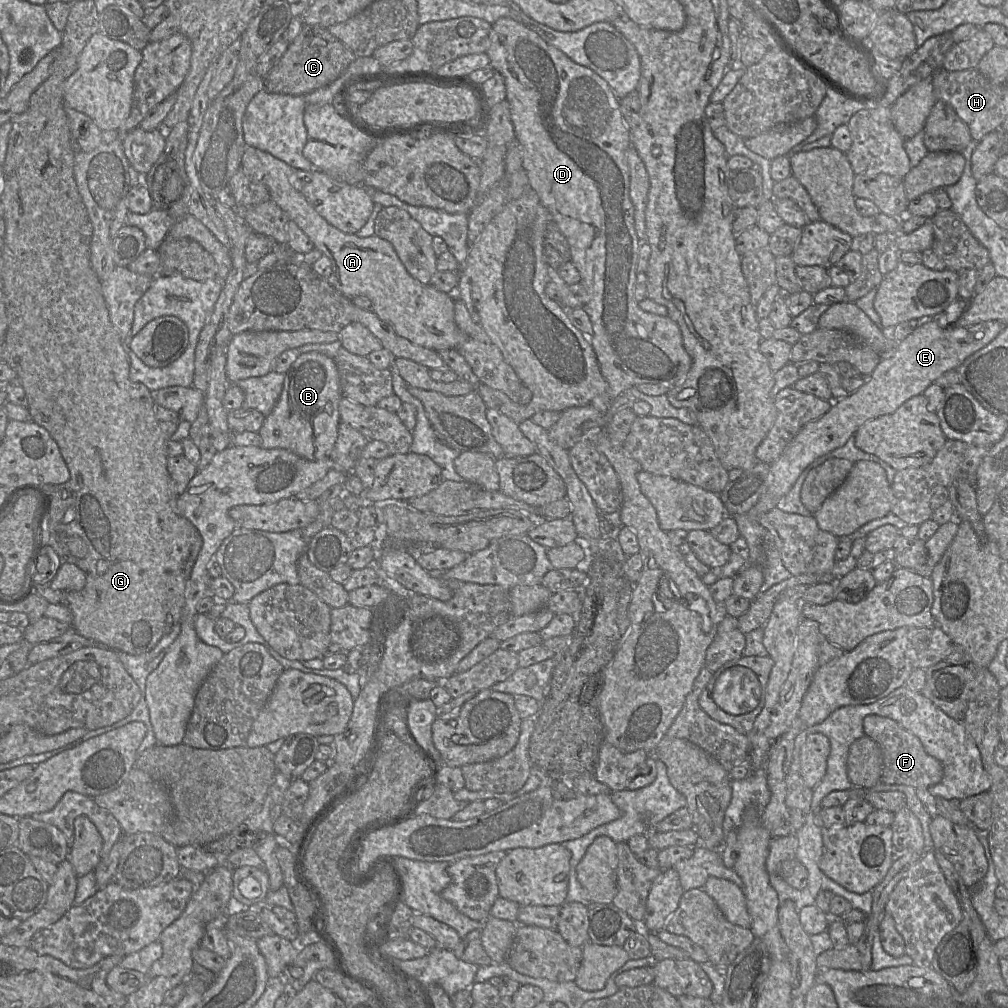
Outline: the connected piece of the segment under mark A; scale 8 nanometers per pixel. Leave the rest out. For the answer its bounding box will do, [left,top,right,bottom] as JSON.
[240,146,465,352]

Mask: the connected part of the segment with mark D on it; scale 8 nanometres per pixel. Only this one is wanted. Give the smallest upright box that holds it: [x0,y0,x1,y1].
[486,17,691,397]

